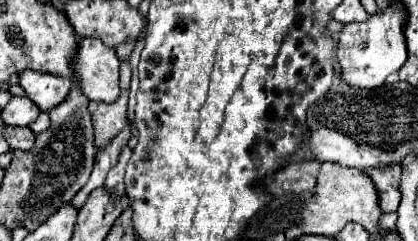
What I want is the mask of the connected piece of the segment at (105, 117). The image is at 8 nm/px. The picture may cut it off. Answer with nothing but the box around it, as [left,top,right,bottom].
[89,86,129,148]

